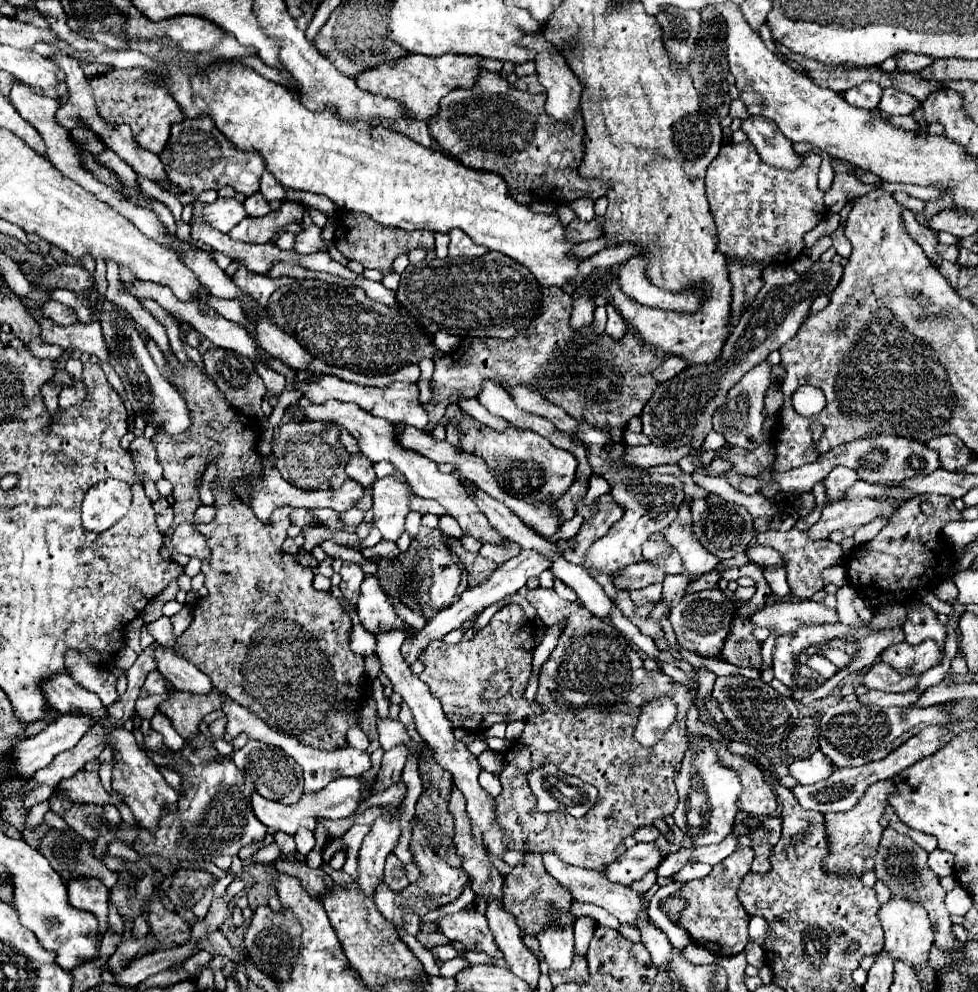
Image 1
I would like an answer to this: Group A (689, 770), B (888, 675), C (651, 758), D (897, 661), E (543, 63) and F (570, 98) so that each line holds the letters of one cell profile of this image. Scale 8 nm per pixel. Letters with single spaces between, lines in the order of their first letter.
A
B
C
D
E F

